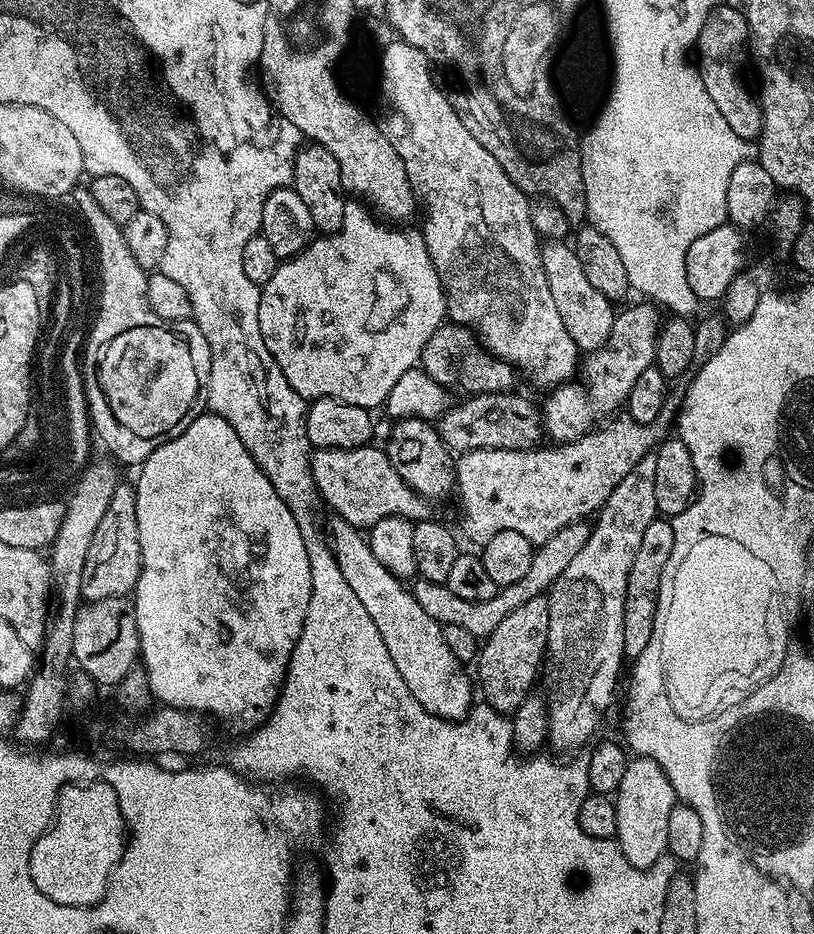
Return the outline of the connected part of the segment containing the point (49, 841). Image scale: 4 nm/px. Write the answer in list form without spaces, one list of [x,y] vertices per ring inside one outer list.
[[[103,782],[64,785],[48,826],[48,832],[42,833],[27,853],[28,879],[55,904],[91,908],[104,896],[110,874],[126,847],[126,825],[114,790]]]

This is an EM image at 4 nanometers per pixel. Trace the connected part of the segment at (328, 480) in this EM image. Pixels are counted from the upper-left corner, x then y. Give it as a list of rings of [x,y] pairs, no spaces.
[[[383,447],[372,448],[318,448],[312,454],[312,477],[321,501],[324,500],[333,508],[335,515],[344,519],[350,526],[359,530],[373,528],[382,518],[387,516],[404,516],[407,520],[427,520],[433,515],[429,497],[418,495],[394,470],[387,451]]]

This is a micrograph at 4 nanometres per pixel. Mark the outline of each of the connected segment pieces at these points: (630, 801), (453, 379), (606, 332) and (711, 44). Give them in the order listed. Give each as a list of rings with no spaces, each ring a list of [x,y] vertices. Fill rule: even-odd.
[[[636,756],[629,759],[626,774],[616,787],[614,801],[617,810],[617,830],[614,839],[620,845],[622,854],[635,868],[652,868],[660,856],[668,850],[666,826],[670,822],[670,810],[677,804],[676,791],[666,778],[662,766],[650,756]]]
[[[451,322],[441,323],[440,329],[432,335],[430,342],[424,344],[424,349],[418,361],[419,367],[443,386],[450,384],[461,384],[465,393],[475,394],[477,392],[506,392],[513,387],[512,384],[518,379],[517,373],[511,364],[504,360],[497,360],[483,344],[476,338],[471,328],[462,324]],[[456,360],[456,364],[452,364]]]
[[[547,241],[541,245],[540,257],[543,269],[546,270],[550,294],[553,295],[554,306],[570,333],[570,338],[582,352],[596,351],[610,338],[610,330],[614,326],[613,301],[599,293],[590,283],[590,278],[583,273],[582,262],[579,261],[575,249],[565,241]]]
[[[726,2],[722,7],[714,9],[706,18],[699,38],[694,45],[695,55],[700,55],[698,71],[700,81],[718,106],[718,114],[726,118],[730,130],[738,134],[746,142],[752,142],[759,137],[762,130],[762,110],[759,99],[748,89],[744,81],[744,64],[746,60],[746,45],[748,43],[748,18],[743,11],[731,8]],[[744,60],[744,64],[743,64]]]

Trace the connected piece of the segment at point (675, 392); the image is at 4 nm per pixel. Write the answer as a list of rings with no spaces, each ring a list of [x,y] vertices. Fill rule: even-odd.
[[[680,378],[673,384],[675,385],[671,385],[665,395],[658,418],[648,424],[635,422],[627,410],[622,410],[615,413],[604,428],[594,428],[577,440],[552,446],[556,448],[479,448],[461,453],[455,463],[456,492],[462,500],[462,528],[465,534],[477,544],[483,544],[498,532],[512,529],[526,536],[534,546],[539,546],[548,541],[562,526],[577,523],[587,513],[593,515],[599,511],[614,487],[618,486],[627,474],[635,471],[647,454],[649,457],[649,454],[667,439],[668,430],[673,429],[680,404],[688,389],[688,380]]]

